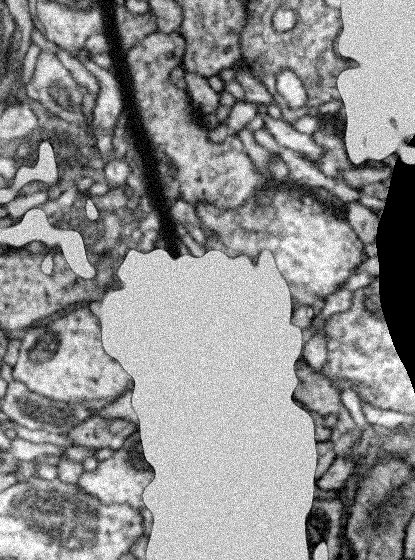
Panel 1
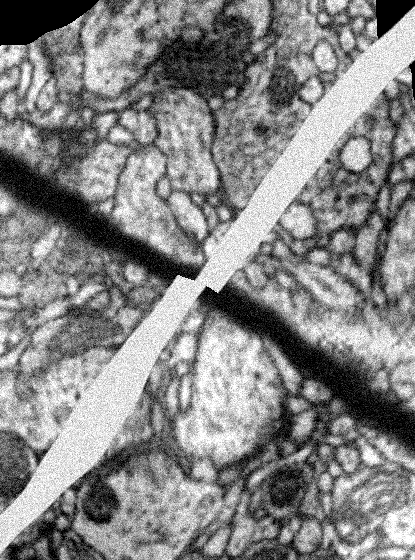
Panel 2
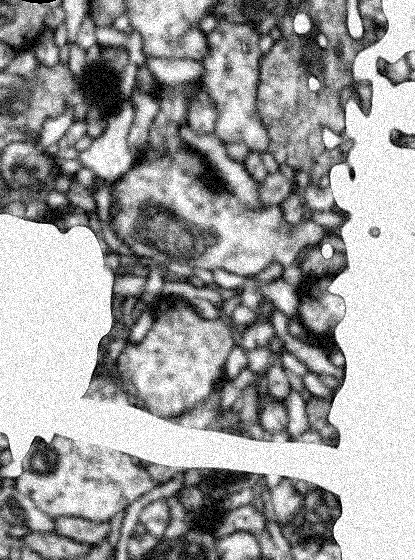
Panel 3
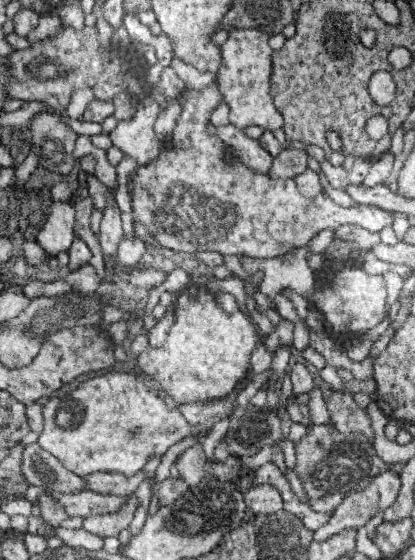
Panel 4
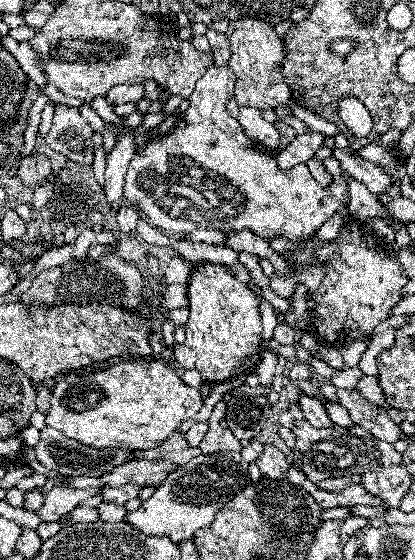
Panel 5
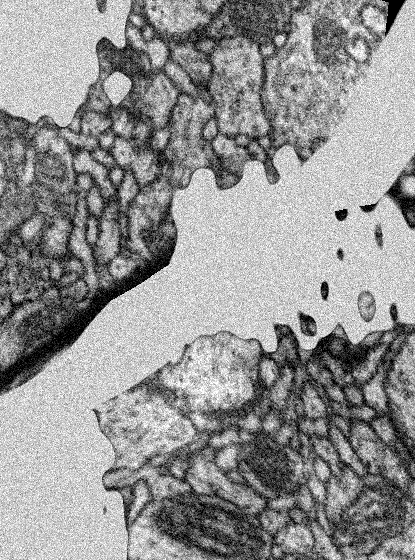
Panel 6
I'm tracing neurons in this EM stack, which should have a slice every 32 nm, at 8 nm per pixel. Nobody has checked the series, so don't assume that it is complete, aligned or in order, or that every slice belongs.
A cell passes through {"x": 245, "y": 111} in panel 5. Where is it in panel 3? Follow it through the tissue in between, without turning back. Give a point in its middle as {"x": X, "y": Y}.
{"x": 234, "y": 176}

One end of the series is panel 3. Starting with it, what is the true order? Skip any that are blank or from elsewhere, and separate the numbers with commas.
3, 4, 6, 2, 5, 1

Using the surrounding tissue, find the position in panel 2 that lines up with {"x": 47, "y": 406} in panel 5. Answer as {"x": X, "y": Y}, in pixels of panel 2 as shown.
{"x": 71, "y": 511}

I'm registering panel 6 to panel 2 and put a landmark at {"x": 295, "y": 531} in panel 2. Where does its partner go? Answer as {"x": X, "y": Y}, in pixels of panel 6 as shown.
{"x": 281, "y": 524}

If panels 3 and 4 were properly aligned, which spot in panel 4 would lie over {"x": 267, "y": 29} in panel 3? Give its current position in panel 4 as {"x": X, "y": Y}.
{"x": 280, "y": 27}

